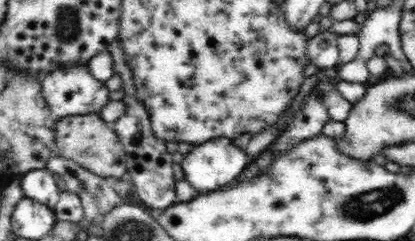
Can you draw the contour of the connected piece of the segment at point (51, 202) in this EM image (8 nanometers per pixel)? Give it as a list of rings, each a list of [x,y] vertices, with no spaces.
[[[48,168],[25,173],[21,178],[21,188],[29,199],[47,205],[52,211],[55,210],[61,192]]]

